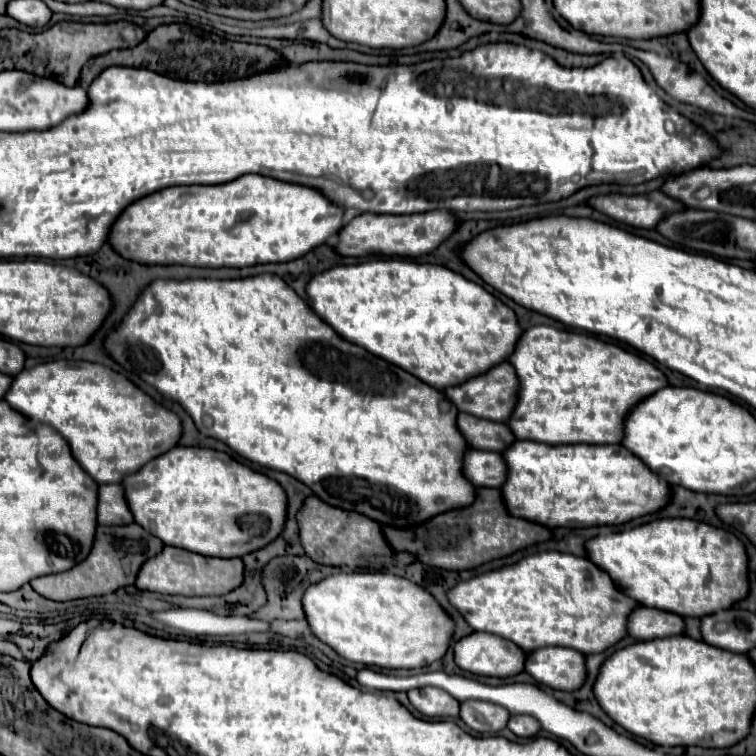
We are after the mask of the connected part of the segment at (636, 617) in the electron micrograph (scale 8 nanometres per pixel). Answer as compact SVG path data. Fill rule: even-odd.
M639 606L629 616L629 636L637 640L653 640L685 634L685 622L679 614Z

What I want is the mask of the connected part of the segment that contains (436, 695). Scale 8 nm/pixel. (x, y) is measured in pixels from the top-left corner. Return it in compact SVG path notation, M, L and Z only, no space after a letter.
M425 686L417 690L409 690L409 702L415 710L429 718L457 718L459 716L459 700L455 700L451 694Z

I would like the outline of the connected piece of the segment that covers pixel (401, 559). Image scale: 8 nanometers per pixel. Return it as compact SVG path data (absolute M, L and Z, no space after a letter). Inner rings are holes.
M311 496L305 500L303 510L299 512L299 532L301 532L301 544L309 558L315 562L323 562L327 566L335 568L363 568L363 570L387 570L393 566L407 566L415 562L415 556L409 552L393 552L393 548L383 540L381 526L359 514L359 512L343 512L341 508L329 506L327 502L319 500L317 496ZM343 516L345 516L345 530L343 530Z

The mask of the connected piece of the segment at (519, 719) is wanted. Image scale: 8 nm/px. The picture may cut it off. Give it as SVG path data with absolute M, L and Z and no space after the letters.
M511 716L509 730L521 738L533 738L541 732L541 724L531 716Z

